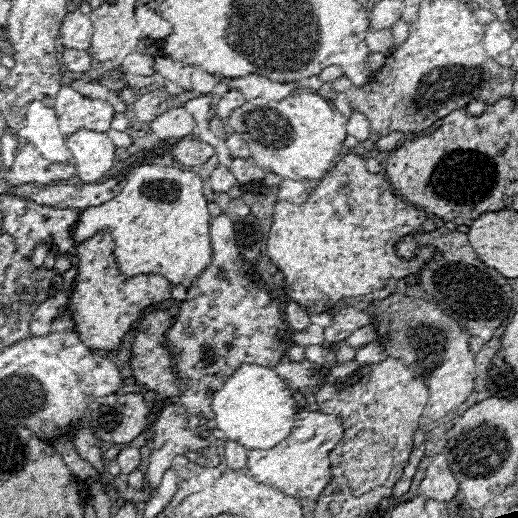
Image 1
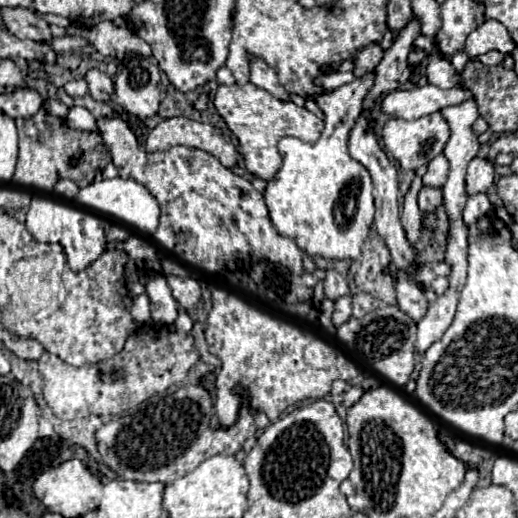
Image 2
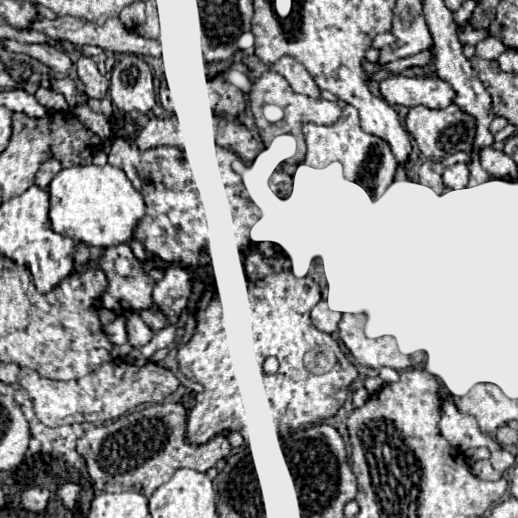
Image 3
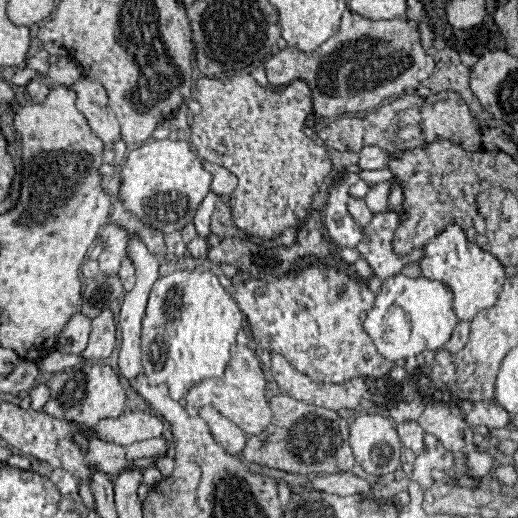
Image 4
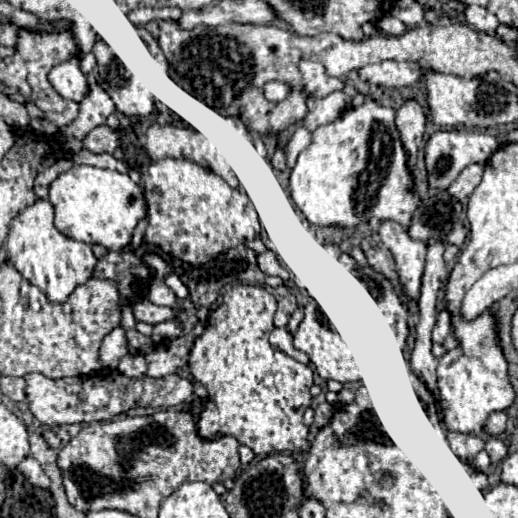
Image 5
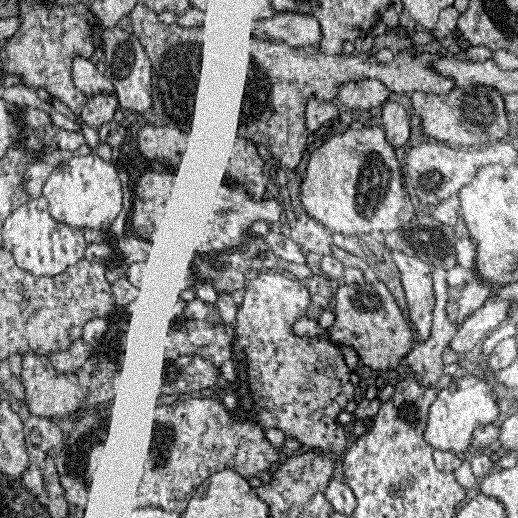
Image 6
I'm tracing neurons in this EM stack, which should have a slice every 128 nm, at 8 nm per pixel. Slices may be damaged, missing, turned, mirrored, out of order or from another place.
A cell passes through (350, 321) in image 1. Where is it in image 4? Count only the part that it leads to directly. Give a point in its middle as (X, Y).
(360, 213)

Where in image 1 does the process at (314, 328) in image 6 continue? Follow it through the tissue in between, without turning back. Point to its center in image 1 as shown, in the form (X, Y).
(293, 190)

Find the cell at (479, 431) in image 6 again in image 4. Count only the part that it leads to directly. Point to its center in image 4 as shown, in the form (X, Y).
(37, 89)

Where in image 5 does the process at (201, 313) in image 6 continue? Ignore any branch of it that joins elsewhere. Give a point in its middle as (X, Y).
(164, 331)

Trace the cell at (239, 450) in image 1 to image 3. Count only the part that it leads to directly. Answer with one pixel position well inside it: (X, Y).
(51, 168)

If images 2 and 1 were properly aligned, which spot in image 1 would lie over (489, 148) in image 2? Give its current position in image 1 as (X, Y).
(77, 75)

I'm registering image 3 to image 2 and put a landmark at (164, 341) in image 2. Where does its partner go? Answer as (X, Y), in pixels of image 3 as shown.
(141, 368)

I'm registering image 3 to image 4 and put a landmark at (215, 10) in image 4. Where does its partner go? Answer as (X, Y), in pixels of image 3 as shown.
(317, 498)

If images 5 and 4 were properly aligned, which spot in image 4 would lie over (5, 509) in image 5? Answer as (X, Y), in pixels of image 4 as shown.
(489, 6)

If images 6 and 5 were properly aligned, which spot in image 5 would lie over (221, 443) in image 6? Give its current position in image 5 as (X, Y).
(192, 455)

